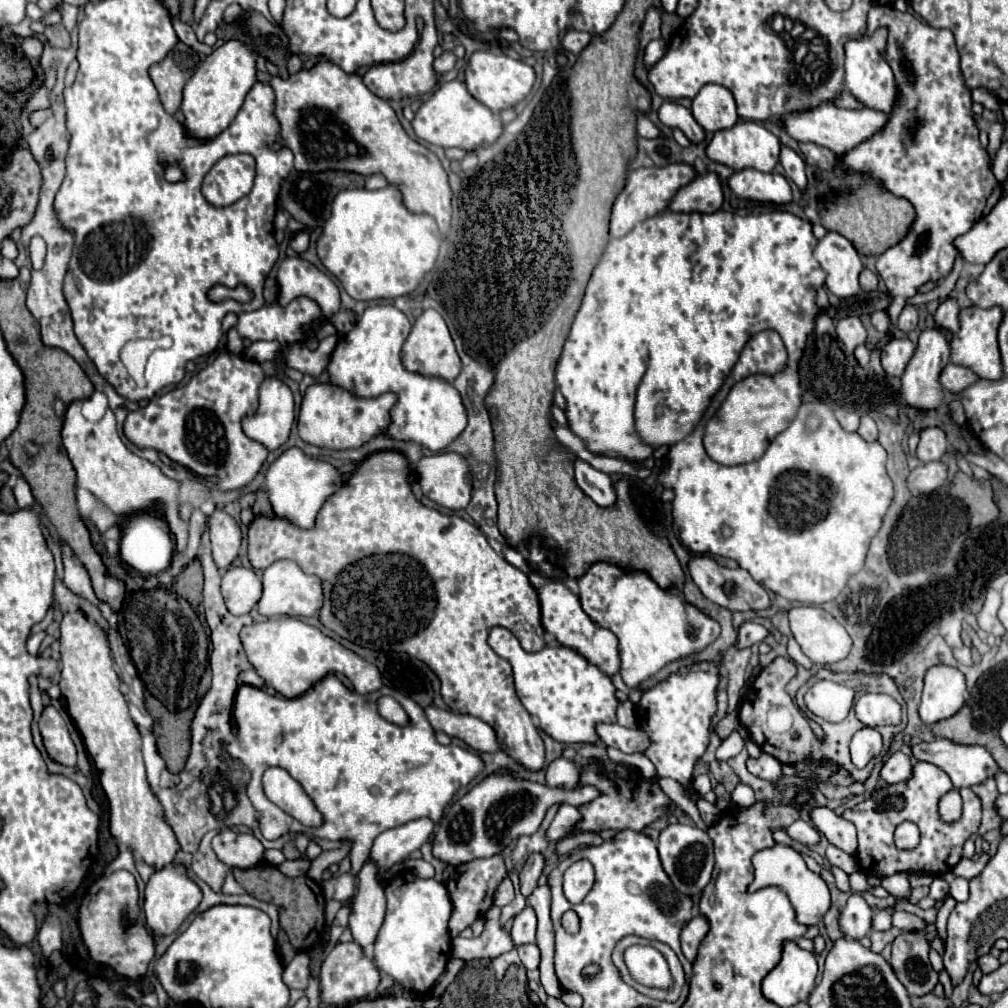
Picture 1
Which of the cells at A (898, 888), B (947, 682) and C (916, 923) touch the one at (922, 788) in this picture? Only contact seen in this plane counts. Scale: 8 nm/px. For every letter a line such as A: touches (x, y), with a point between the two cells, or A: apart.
A: touches (895, 873)
B: apart
C: apart

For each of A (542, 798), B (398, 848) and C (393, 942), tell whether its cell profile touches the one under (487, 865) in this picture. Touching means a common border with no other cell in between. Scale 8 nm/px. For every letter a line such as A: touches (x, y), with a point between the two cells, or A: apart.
A: touches (477, 859)
B: apart
C: touches (451, 911)

